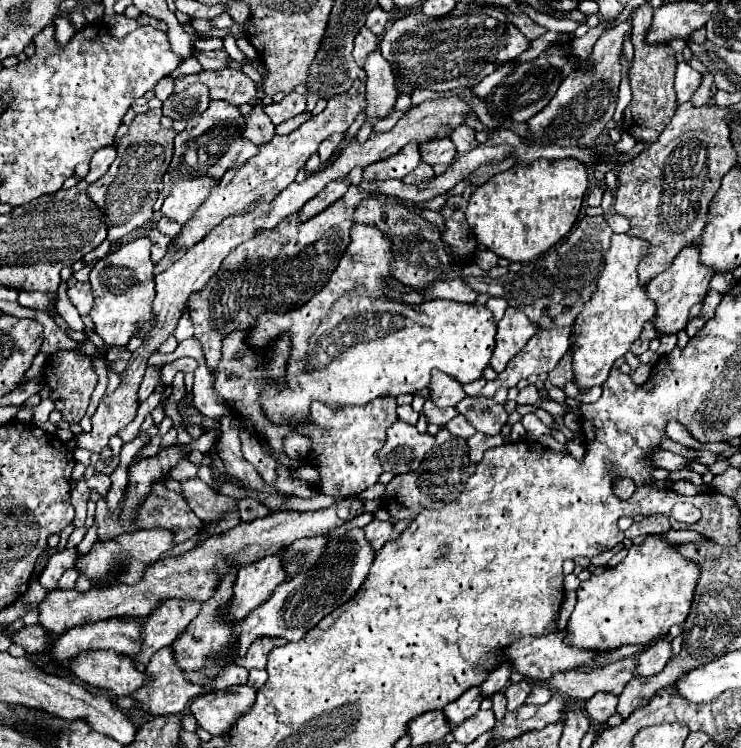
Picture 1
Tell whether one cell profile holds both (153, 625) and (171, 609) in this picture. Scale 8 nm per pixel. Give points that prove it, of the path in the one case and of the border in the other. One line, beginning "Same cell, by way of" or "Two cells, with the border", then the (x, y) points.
Same cell, by way of (165, 615)

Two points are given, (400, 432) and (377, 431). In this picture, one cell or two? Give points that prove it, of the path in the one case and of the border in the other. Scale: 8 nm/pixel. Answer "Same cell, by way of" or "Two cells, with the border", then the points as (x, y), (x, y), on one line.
Two cells, with the border (384, 470), (378, 458), (378, 452), (386, 443), (387, 431), (398, 418)

